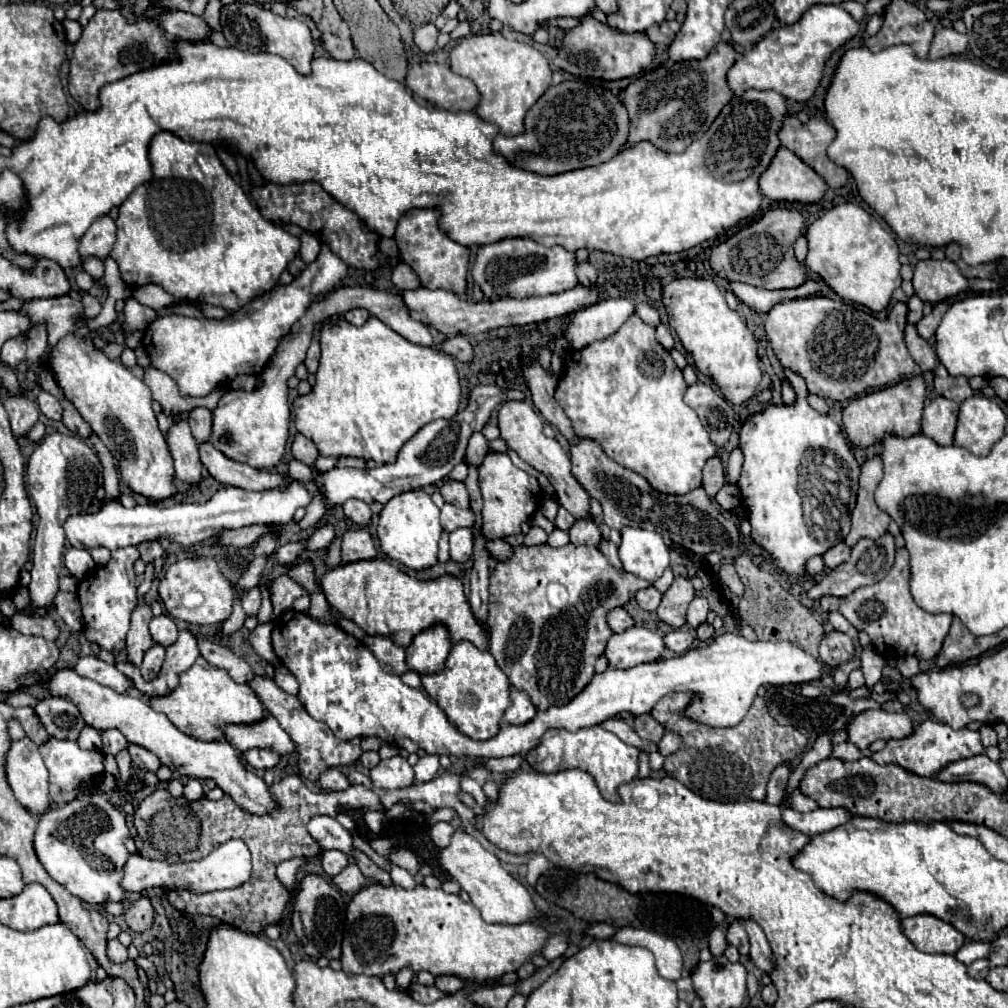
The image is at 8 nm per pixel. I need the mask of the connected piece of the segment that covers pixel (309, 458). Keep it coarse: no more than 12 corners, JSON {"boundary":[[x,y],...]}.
{"boundary":[[302,434],[292,442],[296,460],[314,468],[320,456],[316,444]]}

